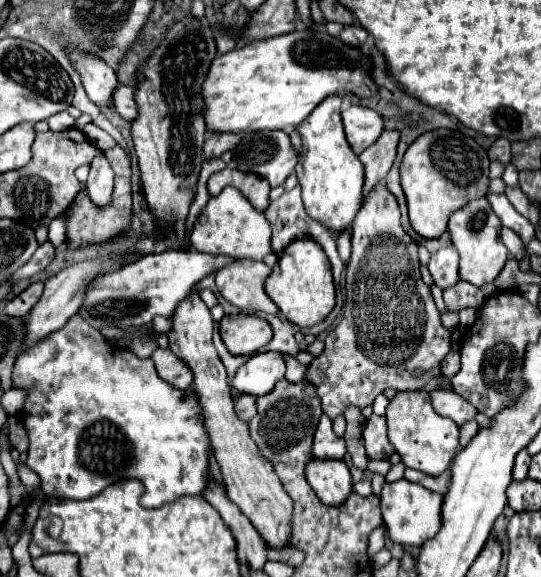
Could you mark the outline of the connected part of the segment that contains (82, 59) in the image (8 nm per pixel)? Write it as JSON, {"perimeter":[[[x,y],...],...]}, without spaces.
{"perimeter":[[[71,50],[69,56],[77,72],[81,74],[81,82],[89,100],[99,108],[113,108],[113,92],[119,86],[115,72],[107,68],[107,64],[103,64],[103,60],[99,60],[97,56],[79,50]]]}

